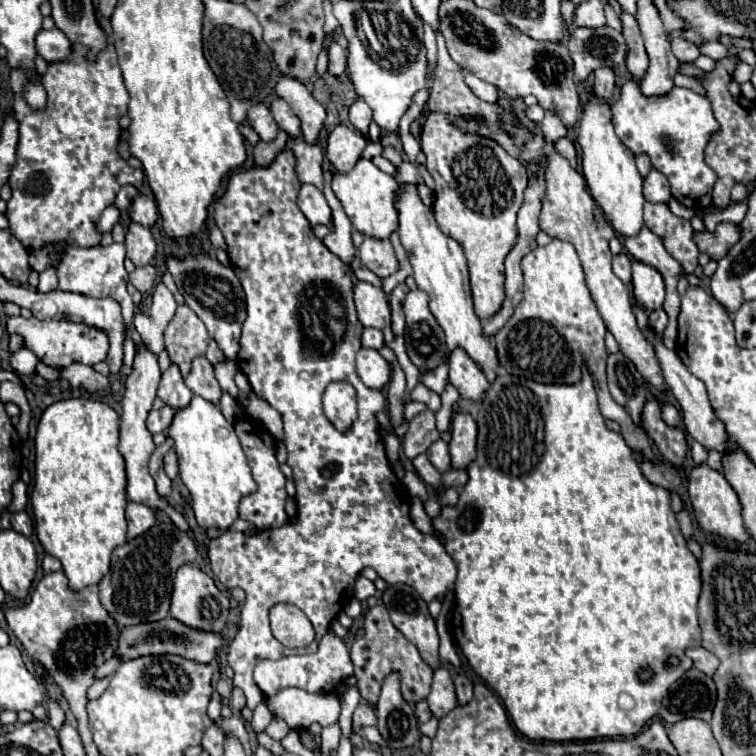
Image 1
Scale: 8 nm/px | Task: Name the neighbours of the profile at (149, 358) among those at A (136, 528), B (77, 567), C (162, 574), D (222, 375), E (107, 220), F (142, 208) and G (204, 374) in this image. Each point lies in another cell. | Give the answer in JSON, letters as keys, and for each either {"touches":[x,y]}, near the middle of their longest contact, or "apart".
{"A":{"touches":[141,503]},"B":{"touches":[122,456]},"C":{"touches":[178,527]},"D":"apart","E":"apart","F":"apart","G":"apart"}

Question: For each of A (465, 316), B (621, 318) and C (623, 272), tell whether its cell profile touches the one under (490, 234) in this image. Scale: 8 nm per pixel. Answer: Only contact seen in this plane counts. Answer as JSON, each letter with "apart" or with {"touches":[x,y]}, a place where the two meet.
{"A":{"touches":[465,258]},"B":{"touches":[526,170]},"C":"apart"}

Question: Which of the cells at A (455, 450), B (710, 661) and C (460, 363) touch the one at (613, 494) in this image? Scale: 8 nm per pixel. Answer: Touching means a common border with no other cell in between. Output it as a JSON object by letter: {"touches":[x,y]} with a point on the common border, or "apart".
{"A":{"touches":[475,443]},"B":{"touches":[688,654]},"C":{"touches":[484,393]}}

